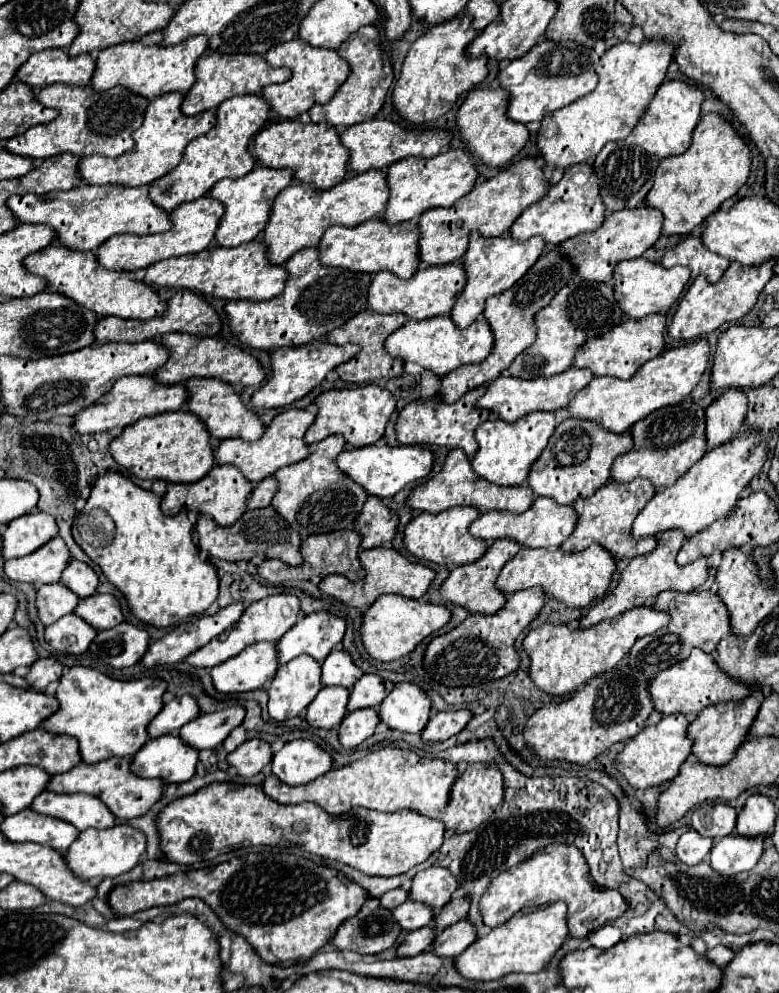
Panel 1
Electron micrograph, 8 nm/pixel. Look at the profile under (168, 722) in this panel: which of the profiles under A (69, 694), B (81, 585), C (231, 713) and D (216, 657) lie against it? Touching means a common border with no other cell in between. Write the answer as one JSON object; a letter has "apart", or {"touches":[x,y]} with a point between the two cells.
{"A":{"touches":[150,720]},"B":"apart","C":{"touches":[187,722]},"D":"apart"}

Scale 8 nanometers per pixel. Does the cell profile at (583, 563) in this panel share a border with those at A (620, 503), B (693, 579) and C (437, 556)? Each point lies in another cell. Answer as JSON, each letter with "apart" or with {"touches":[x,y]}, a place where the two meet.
{"A":{"touches":[589,546]},"B":{"touches":[598,598]},"C":"apart"}

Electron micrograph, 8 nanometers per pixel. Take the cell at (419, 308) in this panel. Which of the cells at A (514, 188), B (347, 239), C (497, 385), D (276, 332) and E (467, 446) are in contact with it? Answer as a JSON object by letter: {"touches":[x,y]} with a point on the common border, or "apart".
{"A":{"touches":[439,265]},"B":{"touches":[398,276]},"C":"apart","D":{"touches":[366,292]},"E":"apart"}

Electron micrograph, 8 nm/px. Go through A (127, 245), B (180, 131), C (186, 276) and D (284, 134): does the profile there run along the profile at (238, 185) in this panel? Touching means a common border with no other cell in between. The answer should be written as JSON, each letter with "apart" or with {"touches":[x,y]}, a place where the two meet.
{"A":{"touches":[219,219]},"B":"apart","C":{"touches":[234,246]},"D":{"touches":[277,168]}}

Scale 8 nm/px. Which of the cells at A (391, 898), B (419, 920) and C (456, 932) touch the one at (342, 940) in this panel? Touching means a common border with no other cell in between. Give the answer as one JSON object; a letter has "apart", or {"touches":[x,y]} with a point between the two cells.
{"A":{"touches":[381,905]},"B":{"touches":[395,921]},"C":"apart"}

